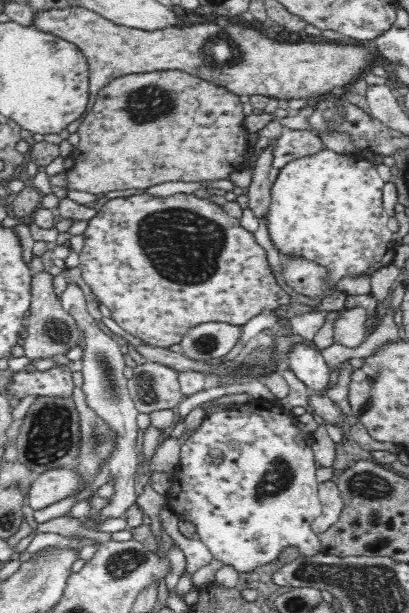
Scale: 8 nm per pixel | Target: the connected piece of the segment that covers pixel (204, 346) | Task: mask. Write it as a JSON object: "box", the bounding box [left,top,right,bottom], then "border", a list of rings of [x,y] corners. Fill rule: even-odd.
{"box":[179,322,241,362],"border":[[[206,322],[192,326],[179,344],[183,356],[206,362],[226,356],[236,346],[241,334],[238,326]]]}

